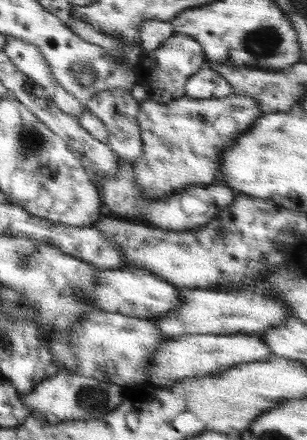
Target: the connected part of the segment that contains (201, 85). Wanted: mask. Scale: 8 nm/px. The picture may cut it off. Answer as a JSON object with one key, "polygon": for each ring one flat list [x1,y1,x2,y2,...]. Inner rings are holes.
{"polygon":[[204,62,200,69,189,77,185,89,186,97,198,100,220,99,233,94,230,82,214,71,207,62]]}

